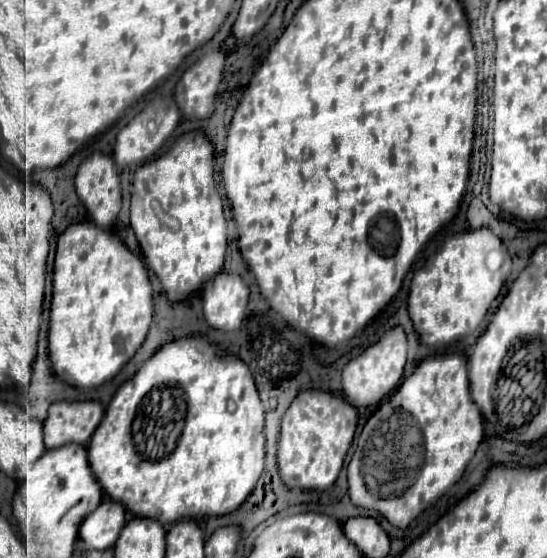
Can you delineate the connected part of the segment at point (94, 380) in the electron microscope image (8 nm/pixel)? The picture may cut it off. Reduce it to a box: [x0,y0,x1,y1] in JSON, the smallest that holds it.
[48,222,154,390]

